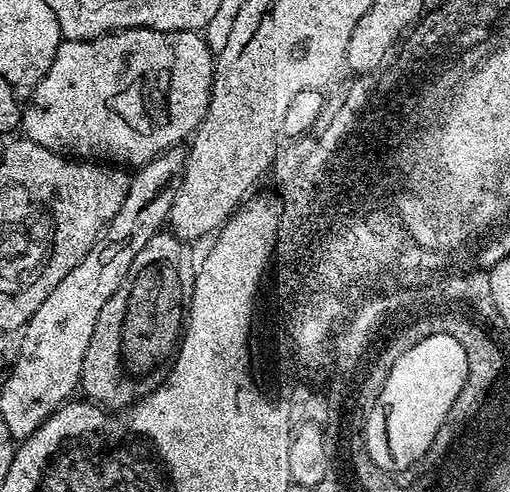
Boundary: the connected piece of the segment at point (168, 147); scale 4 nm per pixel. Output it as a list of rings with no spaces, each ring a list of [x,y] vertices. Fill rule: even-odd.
[[[132,27],[126,31],[113,31],[109,35],[100,35],[97,39],[70,39],[62,42],[55,53],[55,61],[51,69],[32,88],[33,103],[26,102],[23,107],[23,135],[24,138],[35,141],[61,155],[68,155],[86,161],[104,161],[109,165],[124,165],[129,169],[136,169],[150,163],[165,151],[172,151],[181,142],[188,140],[203,121],[209,108],[209,98],[213,88],[213,69],[215,66],[214,52],[210,51],[204,34],[196,31],[156,31],[146,27]]]

